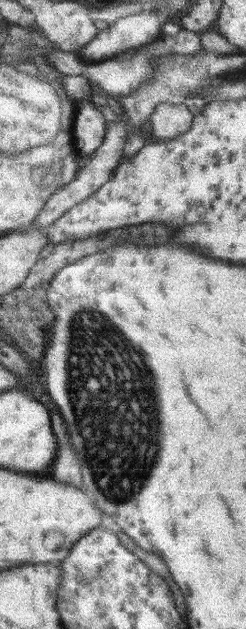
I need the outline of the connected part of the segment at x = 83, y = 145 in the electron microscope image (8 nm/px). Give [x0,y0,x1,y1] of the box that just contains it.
[73,101,109,162]

